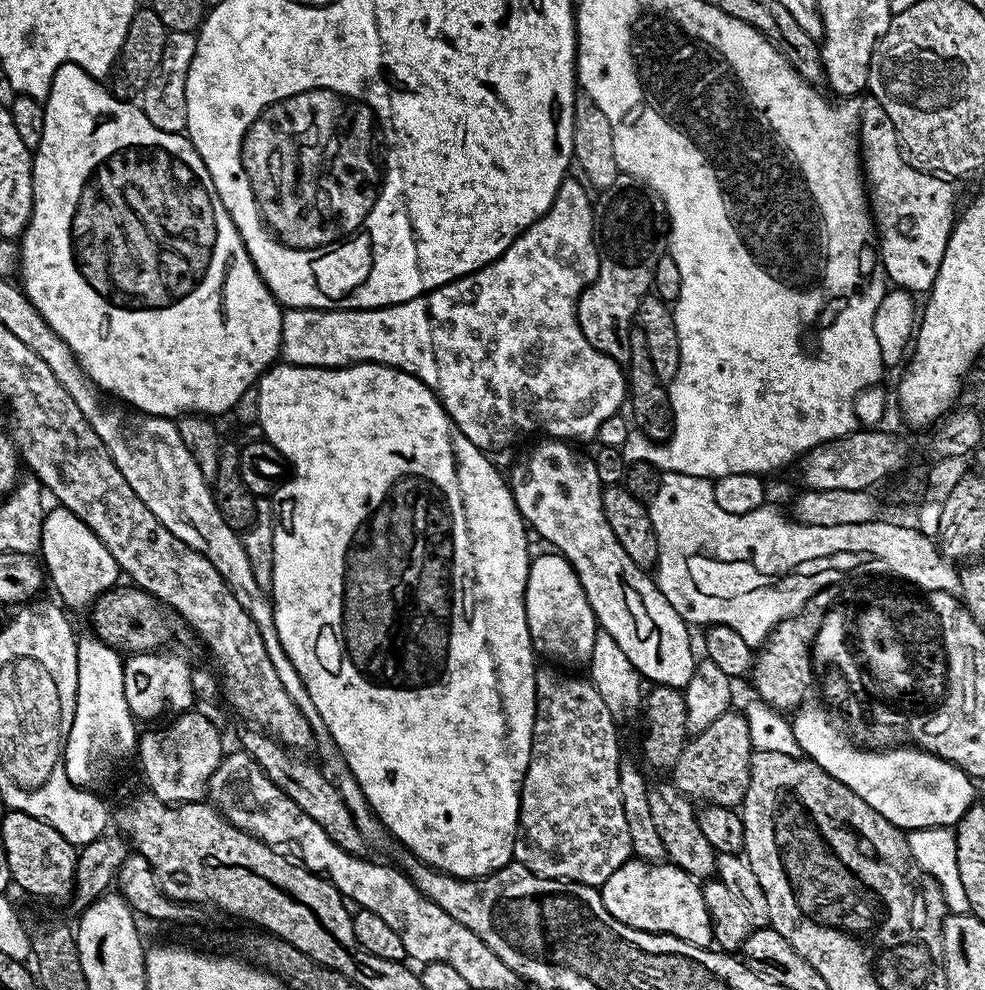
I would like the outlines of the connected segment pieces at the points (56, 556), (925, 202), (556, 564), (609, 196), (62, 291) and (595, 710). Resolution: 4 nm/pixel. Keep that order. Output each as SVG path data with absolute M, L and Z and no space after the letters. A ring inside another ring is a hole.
M52 506L44 513L42 538L40 539L39 559L50 584L56 587L59 603L65 609L91 609L103 592L117 587L122 573L118 562L114 562L114 554L102 546L98 534L86 526L70 510L59 506Z
M868 98L858 116L858 147L862 172L866 177L866 195L874 209L878 229L878 259L884 275L895 287L913 294L932 291L942 254L958 219L956 188L951 179L940 174L923 172L910 166L896 137L882 102ZM893 280L893 281L892 281Z
M555 550L544 551L548 552L531 557L524 595L526 622L535 651L541 657L549 656L552 659L549 661L560 666L587 665L592 658L594 638L598 631L596 615L572 563Z
M621 174L595 197L592 217L600 274L578 298L576 317L586 342L624 366L630 358L630 334L636 324L636 311L642 298L652 292L654 266L658 266L658 258L666 254L668 247L668 210L651 186Z
M77 64L58 66L54 74L48 99L43 101L46 122L42 126L42 142L38 142L32 158L32 217L18 240L18 284L50 330L70 346L84 373L109 397L151 416L203 414L217 418L223 412L231 413L238 398L277 363L282 342L282 306L258 274L226 206L222 206L222 198L218 198L218 190L214 190L214 178L210 178L206 162L202 162L187 135L158 130L135 103L127 104L111 96L100 84L103 83L97 77L86 74Z
M540 666L536 670L536 717L532 731L530 766L526 770L520 791L520 827L516 834L512 855L515 863L526 866L526 870L530 870L539 876L601 886L610 878L610 874L618 870L627 860L633 859L630 829L626 827L626 813L622 810L622 794L618 790L618 766L622 759L620 740L616 737L618 720L612 715L611 710L606 706L606 702L602 702L602 694L598 694L598 690L592 685L591 679L584 677L583 680L580 676L571 676L568 673L571 671L561 670L556 666L548 667L552 668Z

